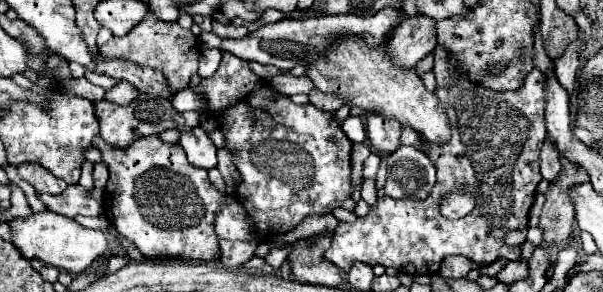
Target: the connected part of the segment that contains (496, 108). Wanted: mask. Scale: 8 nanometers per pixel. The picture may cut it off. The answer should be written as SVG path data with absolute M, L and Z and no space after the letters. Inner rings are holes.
M437 46L435 48L435 78L437 78L437 98L447 108L449 120L451 120L451 132L453 138L449 144L427 144L425 142L425 154L433 160L437 168L437 182L427 200L393 200L383 198L377 202L375 210L371 210L365 218L357 218L353 224L339 222L331 246L325 252L325 260L339 266L343 272L349 272L353 262L363 262L369 266L381 264L381 266L393 266L399 272L407 274L433 274L437 272L441 260L451 254L465 256L473 260L479 266L491 264L499 258L499 248L505 246L505 238L511 230L523 230L527 228L527 216L529 208L535 198L537 184L541 182L539 172L539 152L545 142L545 76L533 68L527 76L523 86L517 92L493 92L487 88L481 88L477 84L469 84L461 78L461 74L455 70L455 66L447 64L447 50ZM463 188L469 190L475 198L475 208L461 220L449 220L443 214L439 214L441 200L451 190Z

